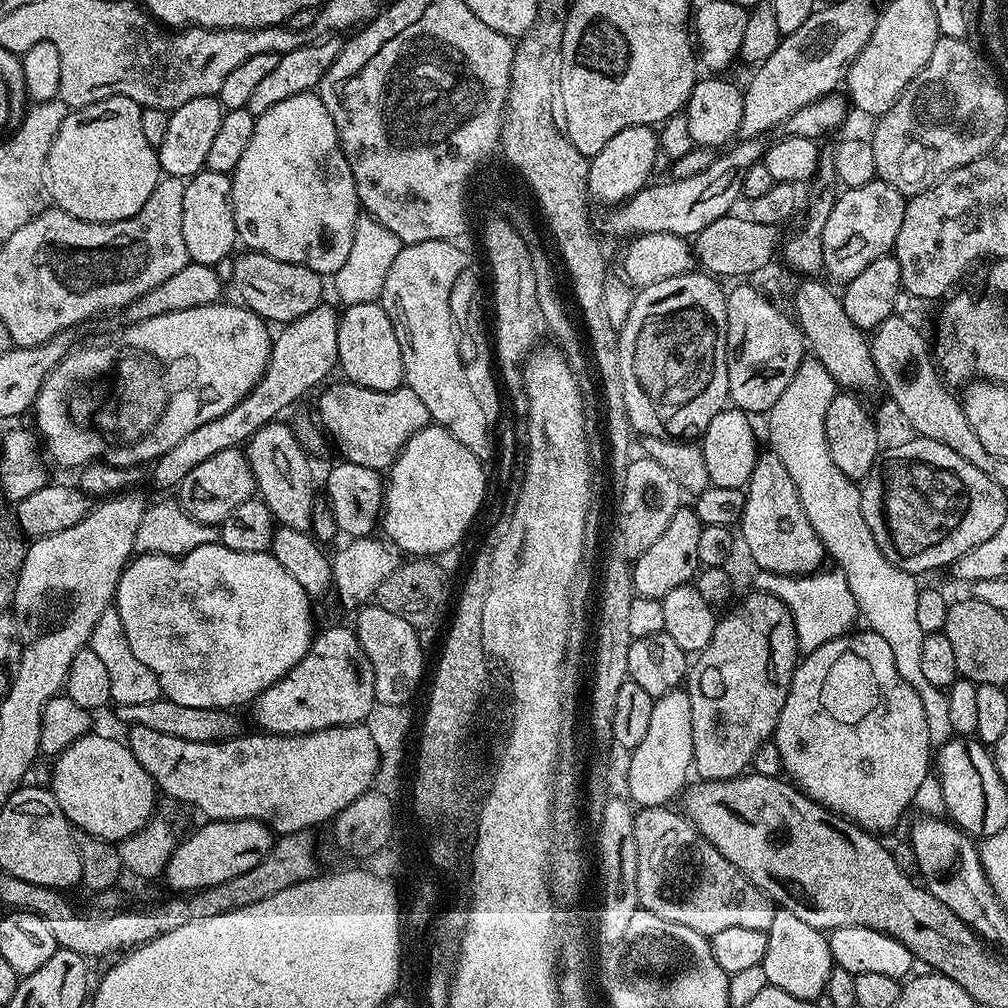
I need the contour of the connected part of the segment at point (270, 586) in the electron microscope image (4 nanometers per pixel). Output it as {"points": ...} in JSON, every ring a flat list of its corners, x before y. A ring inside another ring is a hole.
{"points":[[219,542,198,546,198,550,190,550,184,556,163,556,162,554,140,554,129,560,124,567,124,573,120,575,120,581,116,587,114,597,114,612,120,616,122,629,125,630,126,639,133,651,134,658,146,666,158,680,158,686,163,692,163,699,178,702,178,706,194,706,195,708,226,708,235,709,235,704,247,705,255,701,274,682,278,682,308,652,314,639,314,627,312,628,312,608,310,597,282,566,273,558,271,551,255,552,254,554,242,554,242,550,230,550]]}

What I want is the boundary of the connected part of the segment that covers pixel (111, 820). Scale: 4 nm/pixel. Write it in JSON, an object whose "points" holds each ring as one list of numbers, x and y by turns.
{"points":[[89,734,78,738,66,751,55,757,52,768,52,784,50,791,58,802,62,814,67,818,73,829,86,833,87,836,97,836,99,840,119,842,142,831,153,819,152,811,156,808,158,789,156,783,138,766,127,743,111,740,108,736]]}

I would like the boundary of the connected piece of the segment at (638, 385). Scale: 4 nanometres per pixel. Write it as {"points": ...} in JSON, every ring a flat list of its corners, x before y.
{"points":[[693,270,678,278,666,278,666,282,654,282,654,286,639,289,633,295,630,314,626,314,626,322,618,330,618,362,622,370,622,386,626,394,626,414,633,433,641,437,653,436,663,440,687,440,689,442,700,438,710,425,711,419,726,408,728,398,728,327,726,326,725,289,720,289,721,281,703,271]]}

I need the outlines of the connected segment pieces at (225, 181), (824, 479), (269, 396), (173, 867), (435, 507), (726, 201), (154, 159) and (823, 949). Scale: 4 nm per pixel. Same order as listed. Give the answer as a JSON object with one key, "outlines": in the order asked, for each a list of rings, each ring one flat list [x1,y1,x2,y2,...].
{"outlines":[[[199,172,184,185,182,194,182,238,186,242,188,258,194,264,210,264,229,259,233,255,232,247,237,247,236,223,232,209,232,178,226,172]],[[805,358,798,366,794,378,790,378,790,386,782,390,782,398,774,402,774,406,766,414,768,420,768,444,767,447,778,458,782,458,782,466,790,474,794,486,798,490,798,498,802,502,802,510,806,518,810,518,810,526,814,526,814,534,818,534,820,544,825,553,833,560,835,567,844,573,844,577,850,582,850,594,854,594,857,613,865,620,867,627,876,632,890,645,890,651,894,654,894,666,898,666,898,674,912,687,922,698,922,710,926,710,926,726,932,739,933,745,942,746,947,740,952,739,954,733,950,726,950,702,948,693,941,688,930,686,922,675,922,666,919,663,919,655,922,654,922,642,925,633,917,623,918,596,921,589,916,586,917,577,911,572,903,572,898,566,894,566,878,550,878,542,874,542,874,534,870,534,870,528,866,526,866,518,862,518,860,509,860,489,855,481,852,481,834,466,834,458,830,458,830,446,826,442,826,409,836,396,838,385,834,378,830,378,830,370,822,366,814,358]],[[324,302,310,310,310,314,302,314,302,318,283,325,275,333,266,370,250,390,250,394,246,394,246,398,242,398,238,406,230,406,230,410,226,410,222,418,214,418,198,426,198,430,186,434,186,438,182,438,178,446,166,450,166,454,156,459,150,468,153,482,160,488,175,489,194,466,201,465,206,458,211,458,227,448,247,445,249,438,262,426,283,417,280,415,291,404,298,403,311,388,319,389,329,379,327,376,332,371,335,373,338,368,339,325,337,309,327,308,327,303]],[[208,820,197,832,177,843,165,864,162,880,180,894,218,886,218,882,226,882,226,878,254,870,254,866,266,858,273,843,272,829,260,820]],[[429,426,414,434,386,472,382,528,384,526,387,543,401,553,409,552,407,555,412,558,436,558,439,552,450,551,467,534,472,519,474,522,480,515,486,499,484,468,482,461,444,428]],[[763,139,740,140,717,155,706,170,692,174,690,178,668,178,665,184,649,183,641,192,635,192,623,204,615,205,604,216,604,228,616,236,635,238,653,232,695,238,710,222,729,215,742,196,742,182,750,166,761,163,766,144]],[[111,96,102,102,69,111,50,146,48,184,52,187,55,207,79,220,95,224,128,220,146,206,146,198,154,194,161,179,157,149,152,148,142,135,142,109,130,98]],[[777,907,774,918,770,921,766,938,766,954,764,955,764,979,771,987,786,990,786,994,794,994,794,998,819,1001,825,995,830,970,834,967,828,937,814,926,806,926,790,910]]]}

